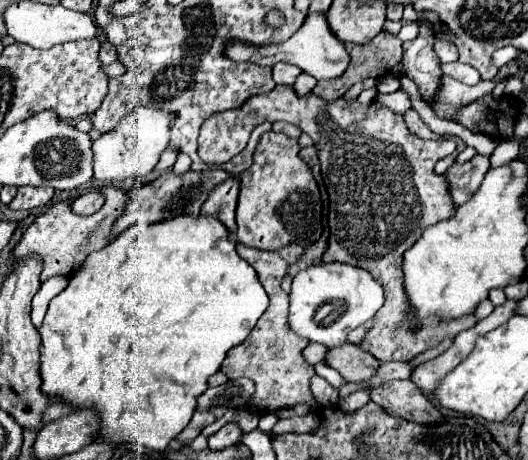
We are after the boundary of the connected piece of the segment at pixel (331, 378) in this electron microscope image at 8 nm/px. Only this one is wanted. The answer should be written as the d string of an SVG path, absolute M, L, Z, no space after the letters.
M320 361L320 363L316 365L316 373L318 373L320 377L324 377L324 379L326 379L332 387L336 387L336 389L338 389L338 387L342 385L342 381L344 381L344 379L340 377L340 373L336 373L336 369L332 369L332 367L326 365L324 361Z

